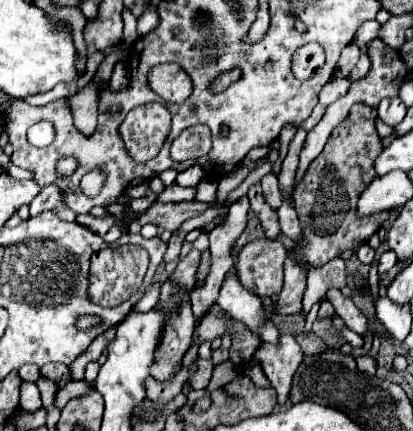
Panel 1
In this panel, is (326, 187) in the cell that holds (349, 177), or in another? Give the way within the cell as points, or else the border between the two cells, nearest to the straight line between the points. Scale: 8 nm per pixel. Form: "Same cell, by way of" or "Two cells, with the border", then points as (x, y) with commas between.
Same cell, by way of (339, 184)

